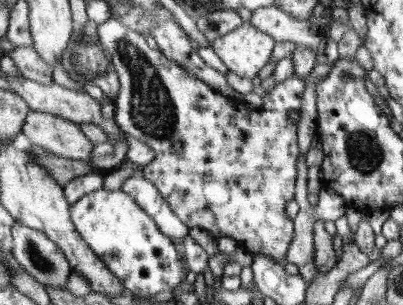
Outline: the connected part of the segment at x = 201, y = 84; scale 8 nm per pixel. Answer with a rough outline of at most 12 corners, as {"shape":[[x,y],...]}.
{"shape":[[114,16],[114,120],[189,229],[283,267],[304,80],[229,99]]}

